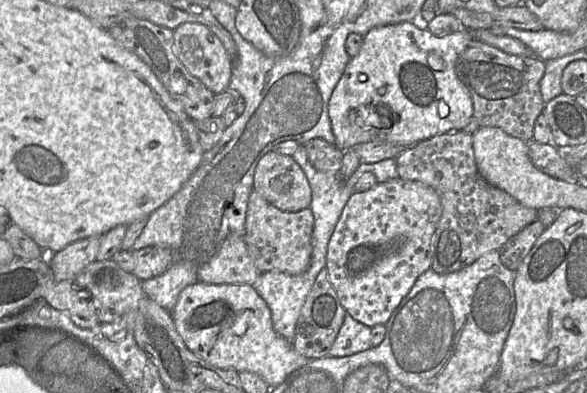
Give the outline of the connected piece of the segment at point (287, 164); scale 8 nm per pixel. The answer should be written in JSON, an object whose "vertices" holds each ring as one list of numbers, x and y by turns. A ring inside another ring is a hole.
{"vertices":[[273,151,258,162,254,189,270,204,285,212,309,208,312,191,305,173,290,155]]}

